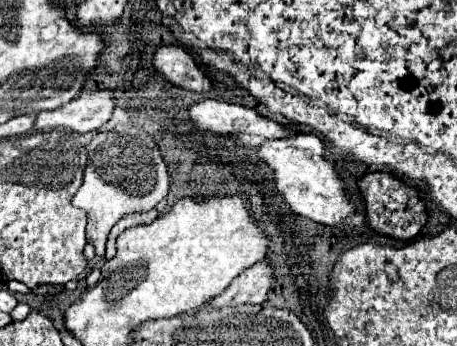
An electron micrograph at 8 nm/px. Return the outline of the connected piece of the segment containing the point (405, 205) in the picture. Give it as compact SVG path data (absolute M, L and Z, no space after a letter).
M386 172L364 174L358 180L358 192L366 204L366 224L384 236L390 236L396 240L410 240L426 224L428 216L424 212L426 208L424 208L422 198L418 196L418 192Z

